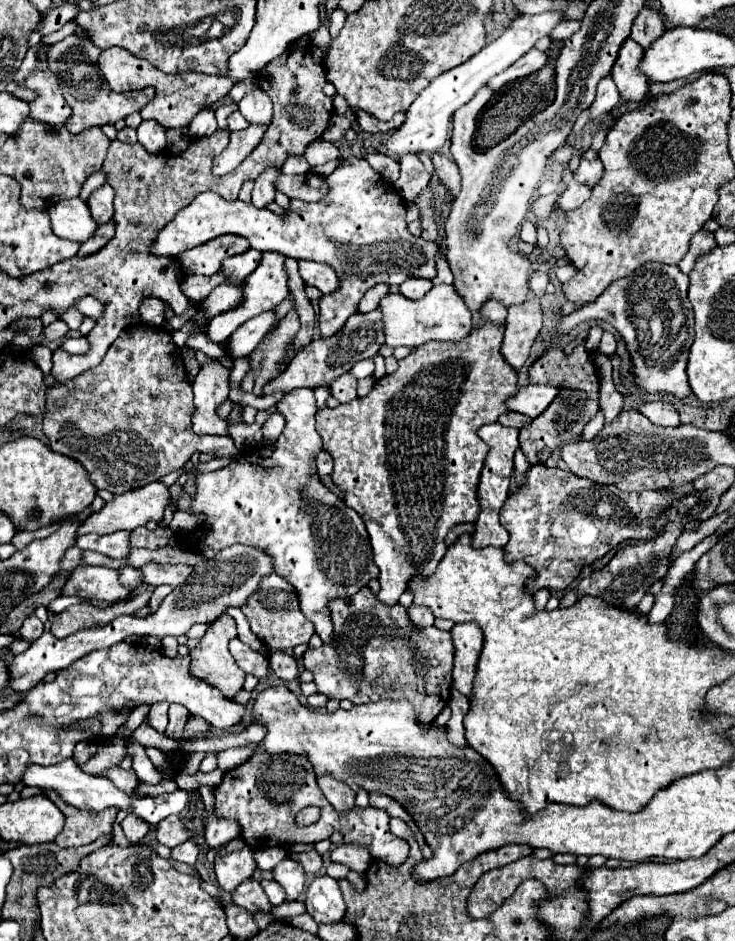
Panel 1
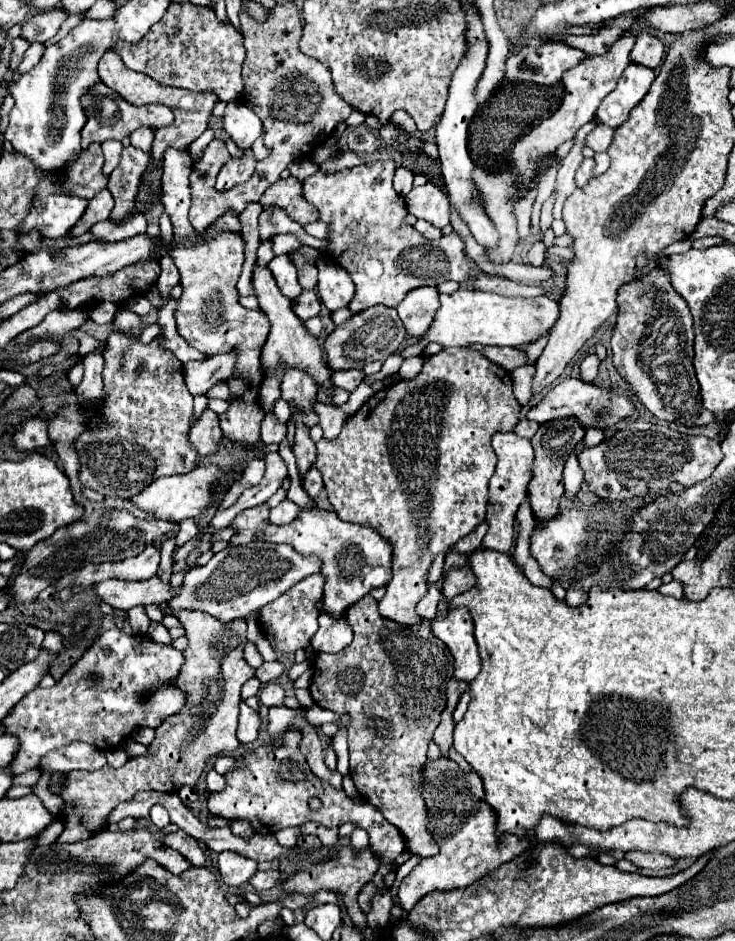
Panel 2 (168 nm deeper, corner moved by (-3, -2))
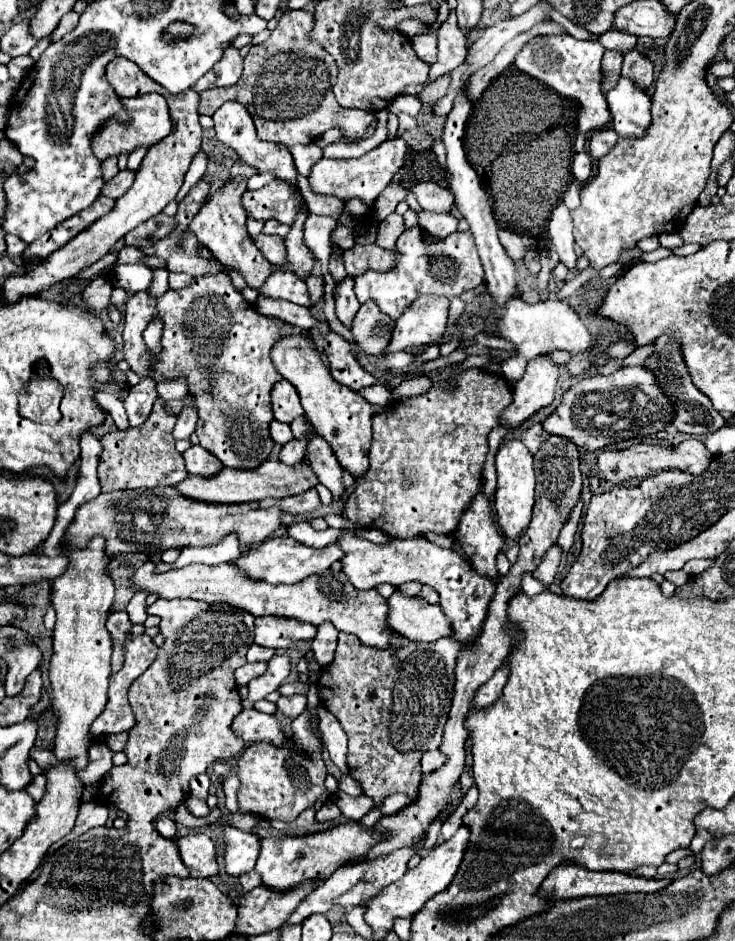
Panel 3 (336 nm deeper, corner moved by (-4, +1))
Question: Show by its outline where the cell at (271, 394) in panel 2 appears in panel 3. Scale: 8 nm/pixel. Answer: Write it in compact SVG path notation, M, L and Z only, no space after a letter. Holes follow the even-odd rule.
M283 378L279 382L275 382L275 386L271 390L271 404L273 404L275 420L279 420L279 422L289 424L291 420L295 420L295 416L303 414L303 408L299 404L299 394Z

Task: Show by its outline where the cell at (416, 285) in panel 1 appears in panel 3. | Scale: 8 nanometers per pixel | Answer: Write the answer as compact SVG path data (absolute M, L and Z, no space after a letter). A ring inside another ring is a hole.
M419 294L399 316L387 352L405 350L421 344L437 344L447 326L449 300L435 294Z

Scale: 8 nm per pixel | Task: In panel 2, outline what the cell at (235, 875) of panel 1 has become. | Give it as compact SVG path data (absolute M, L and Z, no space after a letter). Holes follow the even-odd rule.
M222 851L218 855L218 869L226 885L242 885L256 873L256 861L234 851Z

